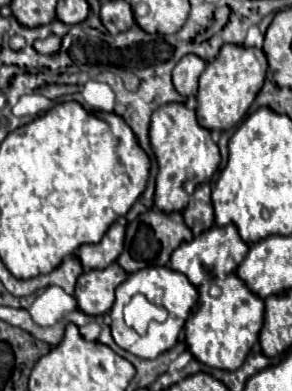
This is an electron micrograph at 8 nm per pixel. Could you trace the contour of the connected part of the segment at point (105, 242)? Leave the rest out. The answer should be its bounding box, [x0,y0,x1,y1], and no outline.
[79,223,125,269]

